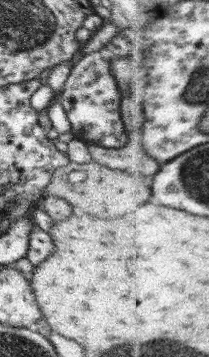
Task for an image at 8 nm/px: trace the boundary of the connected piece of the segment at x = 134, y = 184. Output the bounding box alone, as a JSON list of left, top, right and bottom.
[42,161,154,219]

